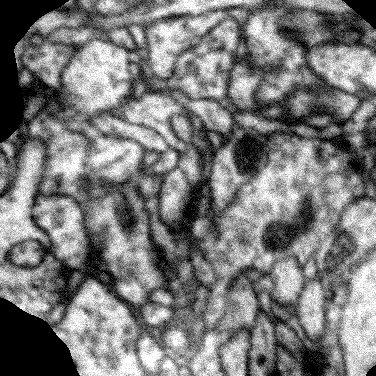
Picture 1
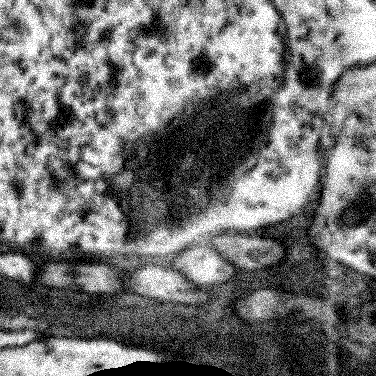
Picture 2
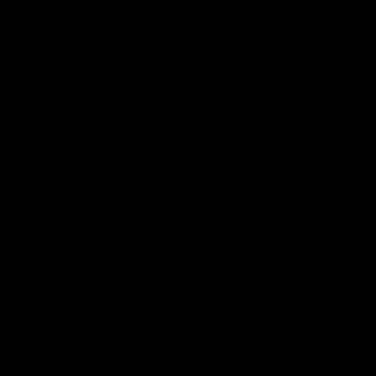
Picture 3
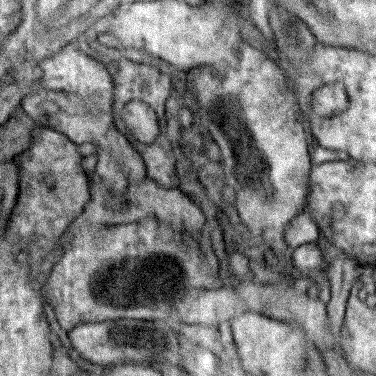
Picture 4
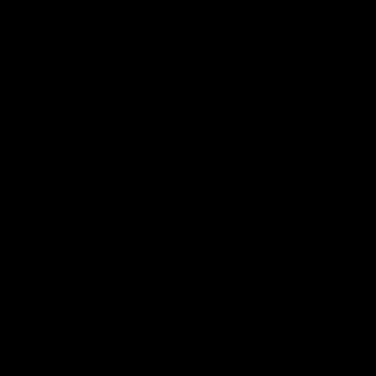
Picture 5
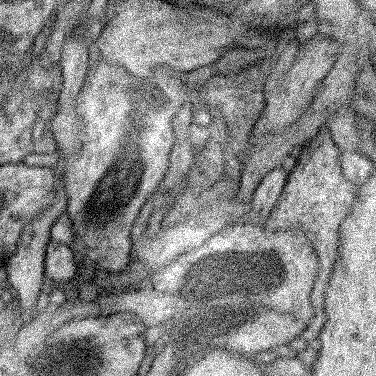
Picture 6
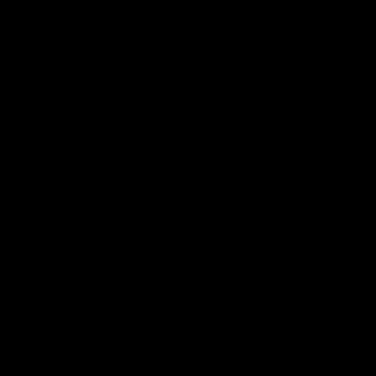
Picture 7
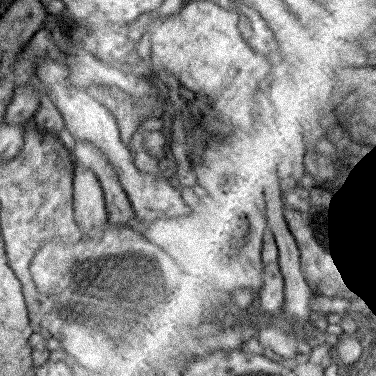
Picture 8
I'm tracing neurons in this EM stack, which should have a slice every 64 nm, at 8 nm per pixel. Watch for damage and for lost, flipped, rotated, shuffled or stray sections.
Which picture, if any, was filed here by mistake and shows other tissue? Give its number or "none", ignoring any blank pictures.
2

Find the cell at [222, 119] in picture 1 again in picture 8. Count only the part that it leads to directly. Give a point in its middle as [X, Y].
[86, 203]

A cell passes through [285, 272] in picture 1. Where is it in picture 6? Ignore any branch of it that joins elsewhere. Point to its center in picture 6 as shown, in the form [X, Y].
[156, 309]

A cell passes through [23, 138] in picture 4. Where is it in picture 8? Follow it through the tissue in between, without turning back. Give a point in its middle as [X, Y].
[26, 100]

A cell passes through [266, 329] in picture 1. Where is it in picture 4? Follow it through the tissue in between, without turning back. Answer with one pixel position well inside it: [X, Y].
[290, 365]

